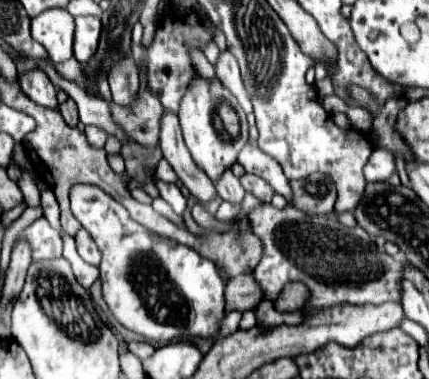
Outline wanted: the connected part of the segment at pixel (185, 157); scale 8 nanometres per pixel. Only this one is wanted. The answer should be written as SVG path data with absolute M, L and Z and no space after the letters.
M167 111L167 117L163 117L163 131L161 131L161 151L163 157L169 161L177 177L183 181L183 185L189 189L193 197L197 197L201 203L209 203L217 197L217 189L213 181L195 165L191 159L181 129L177 115Z

